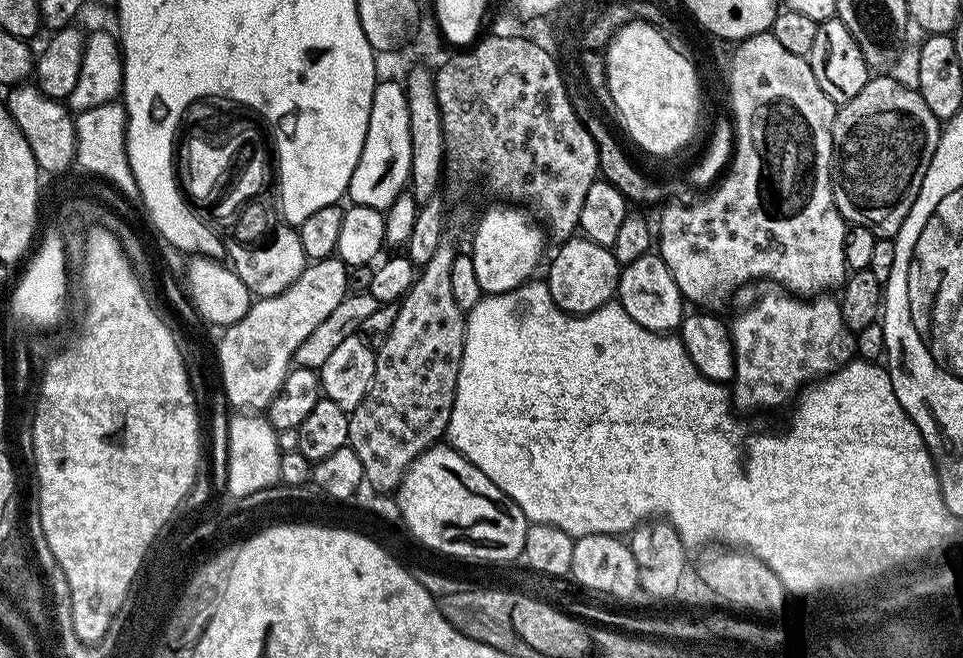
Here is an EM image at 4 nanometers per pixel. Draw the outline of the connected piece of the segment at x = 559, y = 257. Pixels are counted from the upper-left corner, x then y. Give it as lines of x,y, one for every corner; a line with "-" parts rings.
577,234
559,245
556,257
548,268
546,283
550,298
570,316
585,316
598,310
616,296
622,265
615,259
611,248
603,248
598,242

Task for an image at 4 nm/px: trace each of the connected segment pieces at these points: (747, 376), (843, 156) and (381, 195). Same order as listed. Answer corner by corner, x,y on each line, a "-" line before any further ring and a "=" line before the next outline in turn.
772,290
776,292
764,292
749,308
744,308
737,314
733,320
730,320
730,331
732,334
732,349
736,351
736,374
730,384
730,395
732,403
737,409
749,408
750,411
756,412
759,408
780,408
788,399
804,391
813,382
838,371
839,368
847,366
856,356
856,333
851,332
842,318
839,299
833,298
828,294
821,294
808,299
792,295
791,292
783,290
=
891,74
873,75
866,82
866,86
862,86
862,90
858,90
858,94
854,94
854,98
839,105
836,120
832,123
832,150
835,156
832,169
832,197
836,203
836,209
840,211
840,215
844,217
845,221
848,224
866,226
866,230
870,230
878,238
896,237
902,222
906,222
906,214
910,214
910,206
914,206
914,198
918,198
918,190
922,190
922,178
926,178
926,170
930,166
930,158
934,158
934,150
940,141
941,131
941,121
936,119
930,106
926,106
919,91
902,86
902,82
898,82
=
381,79
374,90
370,106
370,126
366,142
348,183
347,199
352,204
387,210
410,180
410,106
403,83

